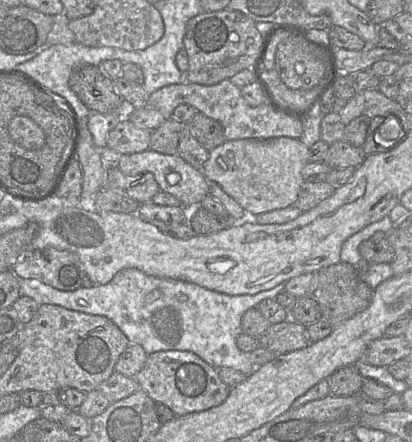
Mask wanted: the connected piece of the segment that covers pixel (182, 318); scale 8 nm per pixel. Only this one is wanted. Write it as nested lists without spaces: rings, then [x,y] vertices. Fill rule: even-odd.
[[[123,269],[115,274],[110,282],[93,286],[81,287],[74,291],[61,291],[36,279],[17,277],[20,295],[34,299],[39,305],[53,304],[69,310],[79,311],[92,315],[100,315],[111,320],[128,338],[130,344],[139,344],[150,355],[158,351],[189,351],[200,357],[204,362],[214,368],[231,368],[251,374],[255,368],[249,358],[249,353],[241,351],[236,339],[241,332],[241,318],[243,314],[266,299],[275,299],[277,294],[284,291],[284,284],[261,291],[254,295],[227,295],[206,289],[194,283],[159,278],[148,275],[138,269]]]

